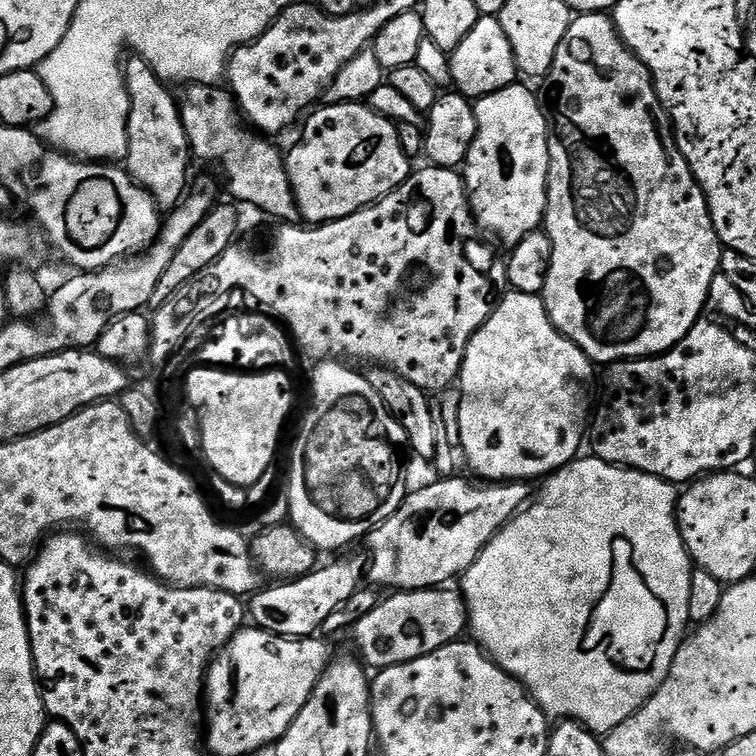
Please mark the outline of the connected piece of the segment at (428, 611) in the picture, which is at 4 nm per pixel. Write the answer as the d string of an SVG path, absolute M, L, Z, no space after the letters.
M448 586L438 588L425 588L423 592L402 592L393 591L389 600L381 599L370 610L370 614L363 616L357 624L354 625L356 632L356 648L359 659L363 661L369 669L379 670L381 668L393 668L399 664L410 662L414 658L422 658L434 650L438 650L447 644L457 643L460 636L465 635L469 627L468 605L459 591L451 592L453 589Z

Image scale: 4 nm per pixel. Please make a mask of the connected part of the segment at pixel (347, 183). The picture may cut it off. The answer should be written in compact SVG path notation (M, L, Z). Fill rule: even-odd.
M339 103L328 104L325 108L317 107L303 121L304 133L301 134L300 141L286 152L288 177L294 190L297 213L301 217L305 216L308 219L305 221L312 226L341 220L376 203L384 196L389 196L397 186L406 183L410 175L410 157L402 150L402 142L398 142L397 125L378 115L367 103Z

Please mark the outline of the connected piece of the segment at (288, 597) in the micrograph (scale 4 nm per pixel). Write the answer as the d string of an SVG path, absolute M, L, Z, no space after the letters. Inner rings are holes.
M352 556L333 564L317 567L296 580L273 583L273 588L261 587L250 600L250 620L255 627L275 636L312 638L323 629L326 618L343 608L354 593L361 591L366 576L363 559ZM361 580L361 584L360 584Z

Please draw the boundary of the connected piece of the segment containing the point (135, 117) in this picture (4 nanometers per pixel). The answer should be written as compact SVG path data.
M132 54L123 61L124 85L130 98L128 115L128 154L126 167L136 183L143 186L162 210L172 210L189 191L190 149L182 126L177 97L168 93L169 85L149 66L147 60Z

